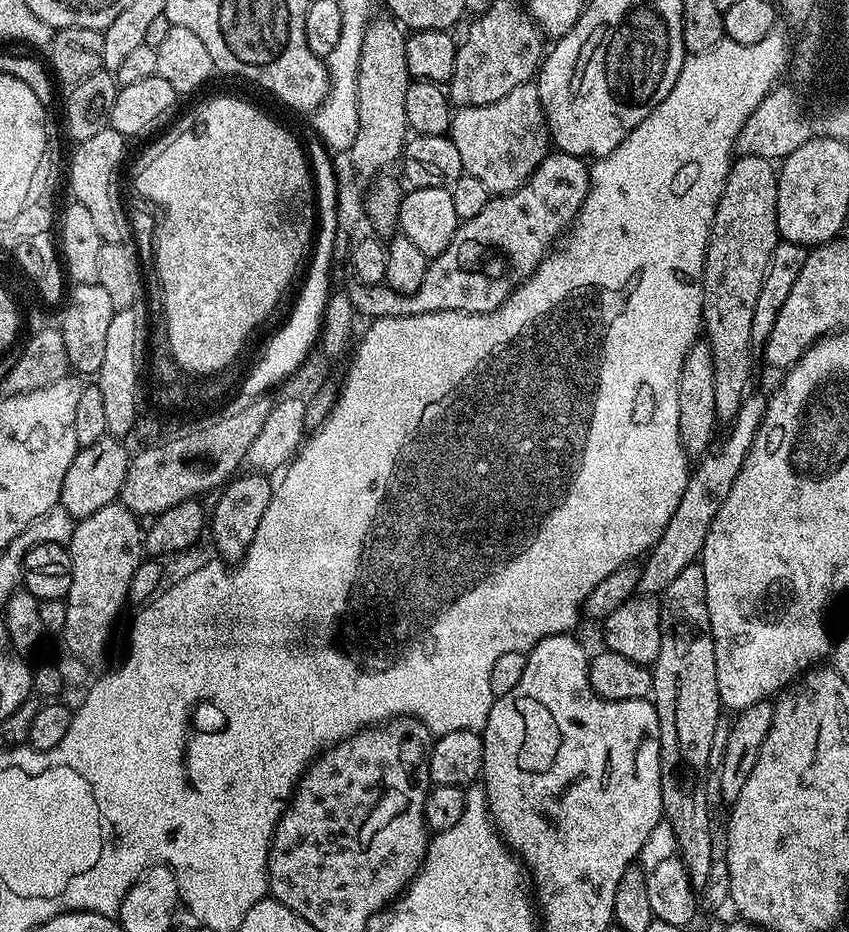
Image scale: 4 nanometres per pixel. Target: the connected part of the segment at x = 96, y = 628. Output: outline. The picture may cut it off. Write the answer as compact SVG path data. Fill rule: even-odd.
M113 502L107 504L106 506L102 506L102 510L94 510L94 514L90 514L89 516L83 517L77 523L76 528L72 531L72 540L66 545L68 553L70 554L70 558L72 559L72 581L70 582L70 590L68 591L67 597L64 600L65 604L65 628L62 633L62 640L64 640L64 644L69 648L70 651L73 652L74 655L77 656L78 659L81 660L84 664L96 664L100 659L104 656L104 651L108 648L108 635L112 632L112 623L116 620L116 615L120 612L120 607L125 607L128 591L130 590L130 578L134 578L134 570L138 570L138 566L140 565L140 561L142 557L145 555L144 550L144 537L142 535L142 524L140 528L141 521L136 517L134 513L125 504L119 502Z

